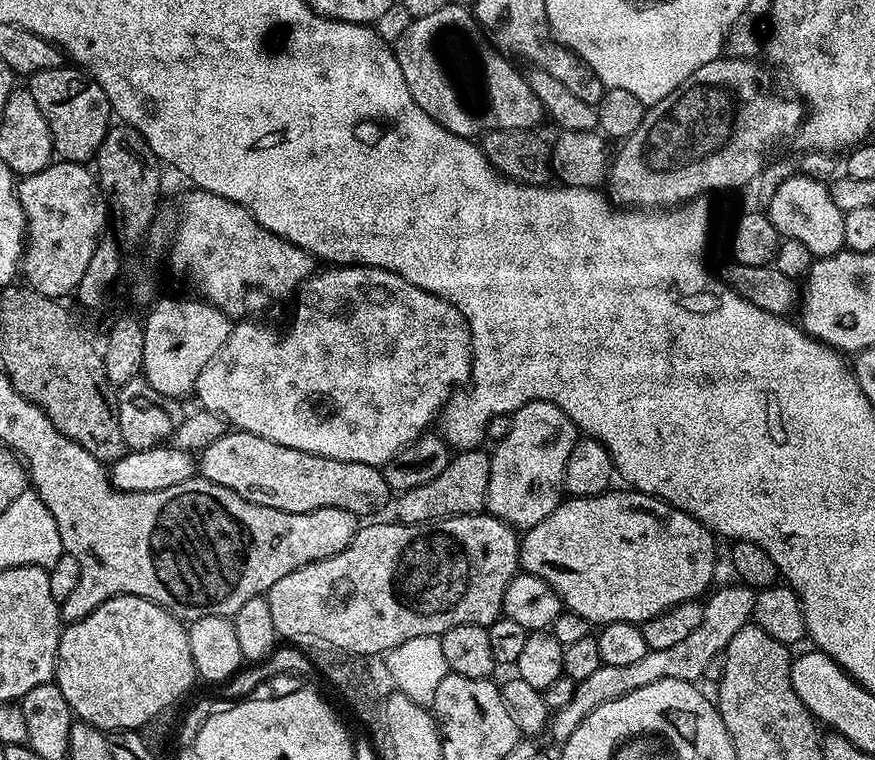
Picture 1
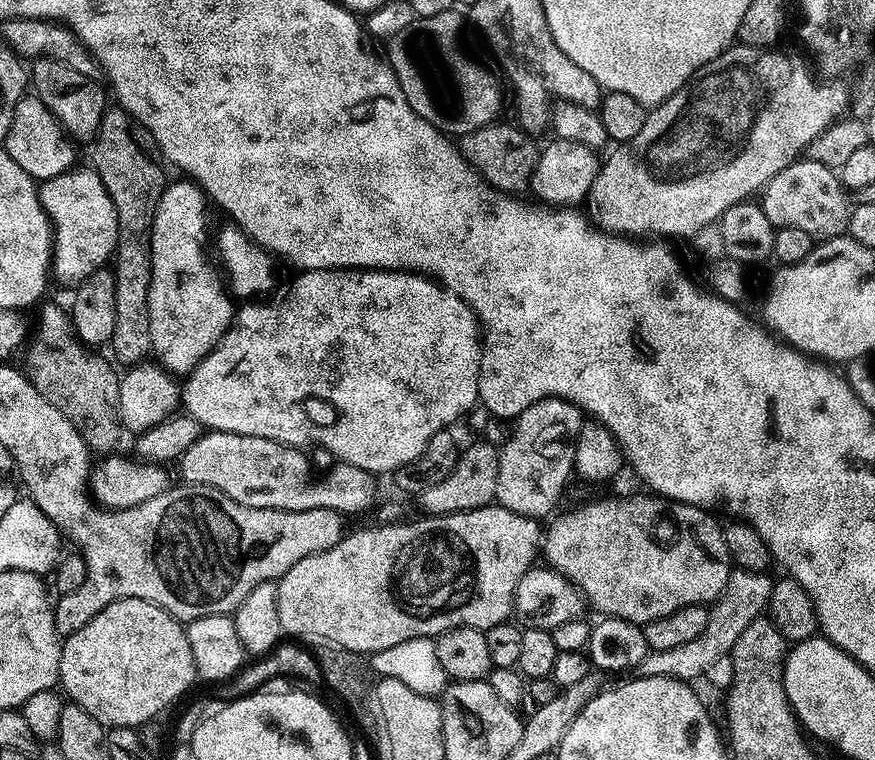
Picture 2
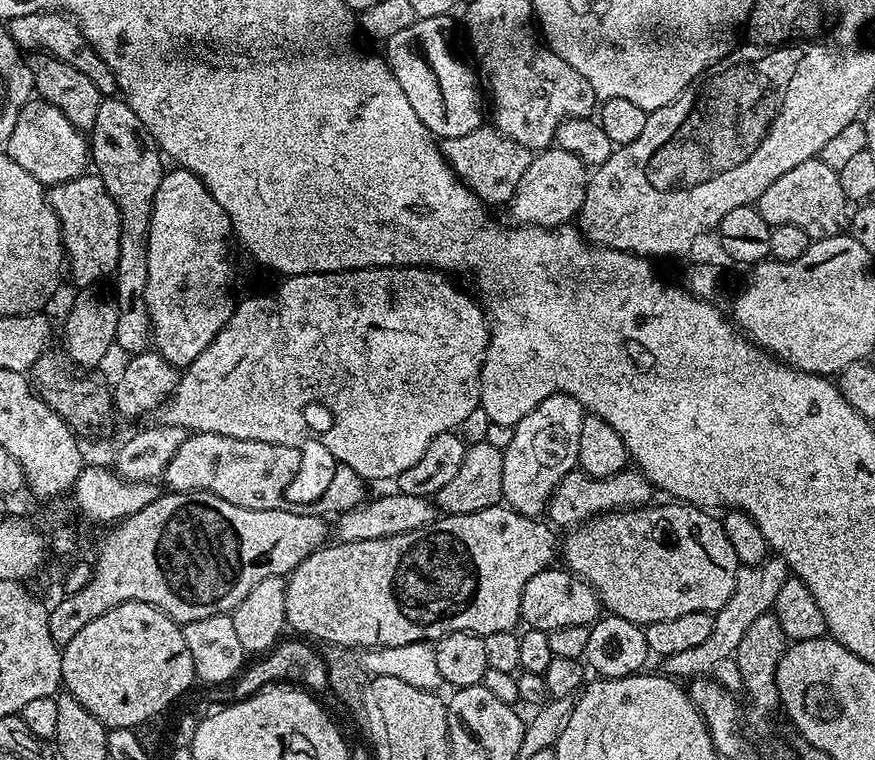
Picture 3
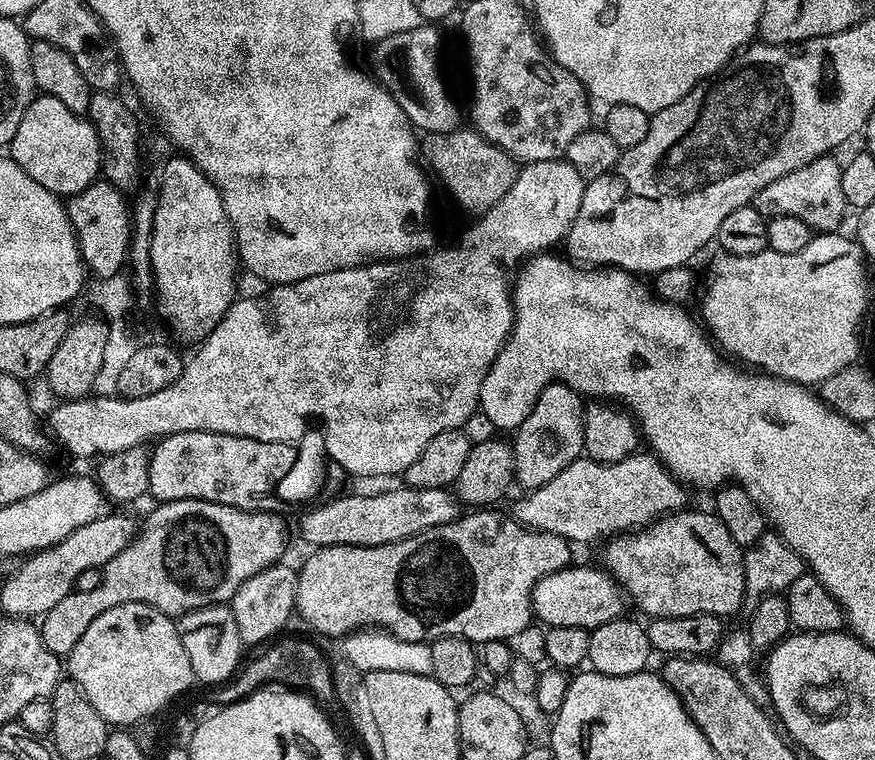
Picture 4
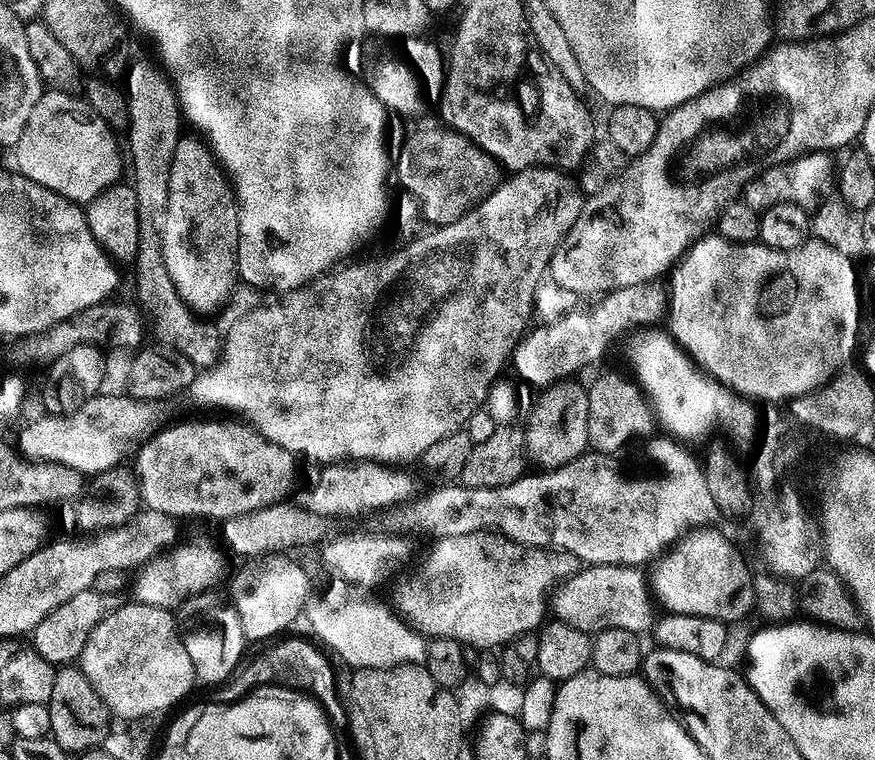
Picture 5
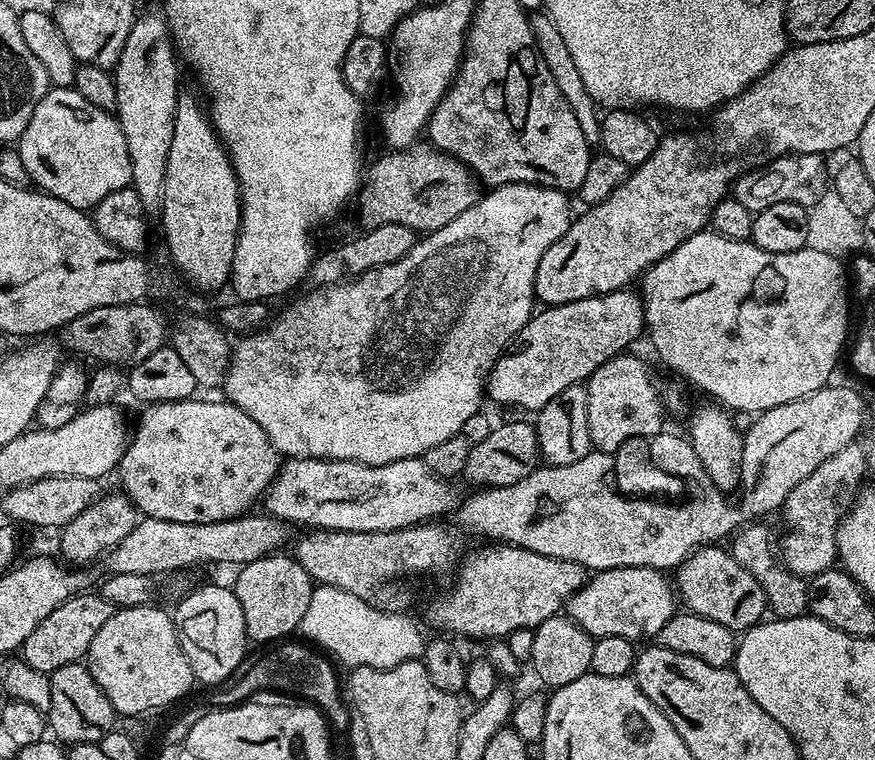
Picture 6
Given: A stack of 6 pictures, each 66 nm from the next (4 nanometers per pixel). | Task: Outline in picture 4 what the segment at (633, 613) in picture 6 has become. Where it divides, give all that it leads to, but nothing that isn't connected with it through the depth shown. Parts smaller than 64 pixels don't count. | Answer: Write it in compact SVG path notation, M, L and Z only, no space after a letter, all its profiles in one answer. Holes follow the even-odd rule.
M569 566L542 578L532 591L532 615L548 628L578 626L593 629L617 619L626 605L625 597L616 582L605 571Z

